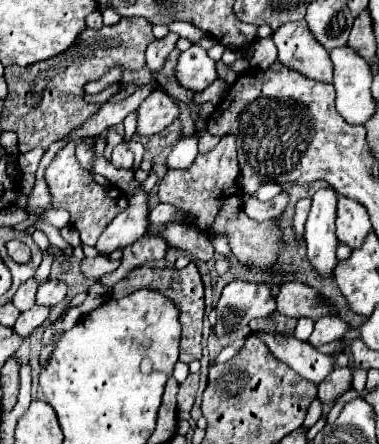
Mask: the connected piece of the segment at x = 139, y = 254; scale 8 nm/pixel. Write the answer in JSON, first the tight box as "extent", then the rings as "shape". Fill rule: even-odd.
{"extent":[98,236,168,288],"shape":[[[144,236],[136,244],[124,248],[120,266],[114,272],[102,276],[98,282],[102,286],[106,286],[106,288],[112,288],[116,282],[126,278],[130,270],[134,270],[134,268],[138,268],[138,266],[142,266],[146,262],[152,262],[152,260],[162,260],[166,250],[168,250],[168,246],[166,246],[166,242],[162,238],[148,238],[148,236]]]}

